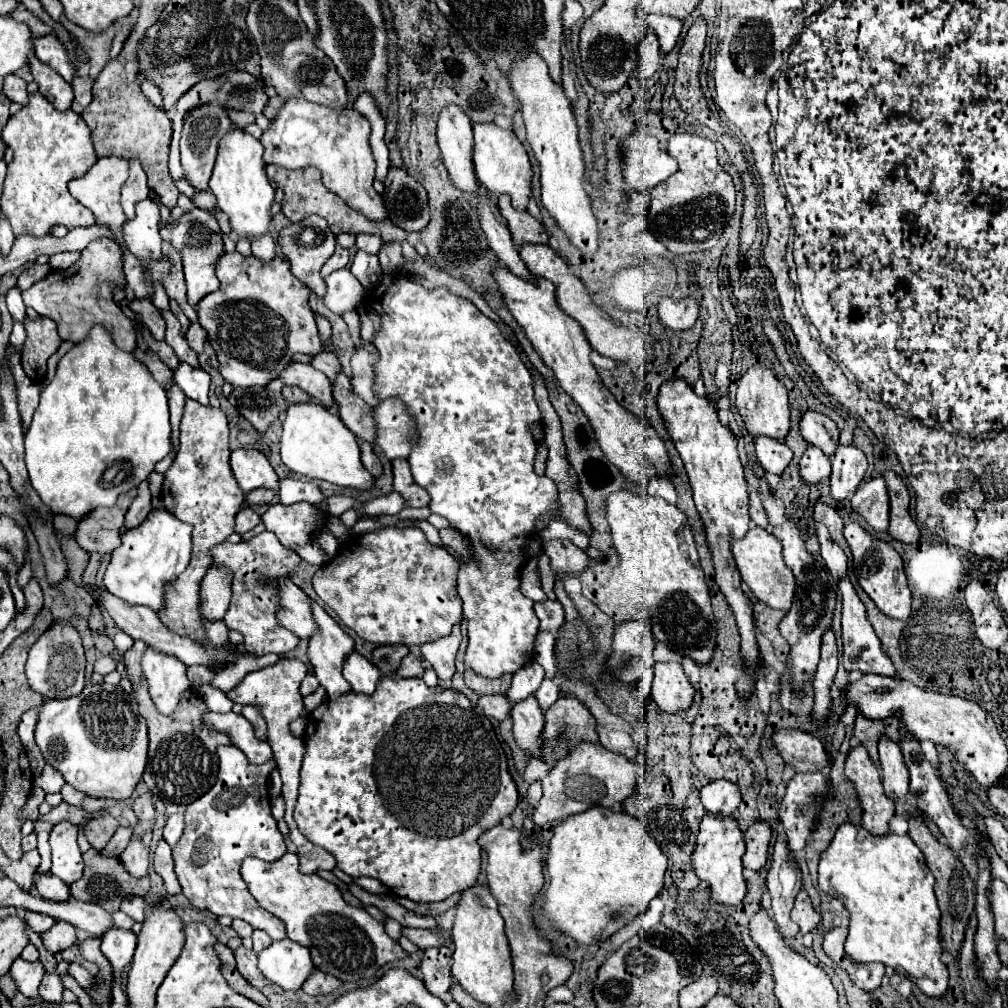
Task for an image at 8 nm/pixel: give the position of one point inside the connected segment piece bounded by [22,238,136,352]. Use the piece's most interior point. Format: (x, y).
(77, 298)

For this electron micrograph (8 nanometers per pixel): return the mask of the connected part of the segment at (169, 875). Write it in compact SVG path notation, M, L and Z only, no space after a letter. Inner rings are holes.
M160 840L156 850L154 850L154 870L160 874L160 878L164 880L164 886L166 886L166 892L168 896L174 896L174 894L180 894L180 884L176 880L176 874L174 874L174 858L172 858L172 848Z

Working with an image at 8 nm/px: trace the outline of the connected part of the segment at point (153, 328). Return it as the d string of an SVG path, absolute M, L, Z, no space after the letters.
M134 300L134 302L130 302L130 310L138 310L138 314L144 320L144 326L152 332L152 336L156 340L164 340L166 324L164 324L162 312L150 300Z

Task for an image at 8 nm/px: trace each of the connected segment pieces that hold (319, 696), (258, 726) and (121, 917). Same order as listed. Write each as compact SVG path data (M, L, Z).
M320 686L314 693L303 699L305 708L309 712L320 706L320 704L326 700L328 700L328 696L322 686Z
M248 704L248 706L244 706L242 708L242 714L244 714L244 718L254 726L254 732L256 732L256 738L266 738L266 720L264 720L264 716L262 716L262 712L260 712L260 706L252 706L252 704Z
M114 912L112 914L112 924L116 926L116 928L124 928L124 930L130 930L132 926L134 926L134 920L130 918L130 916L126 916L124 912Z

